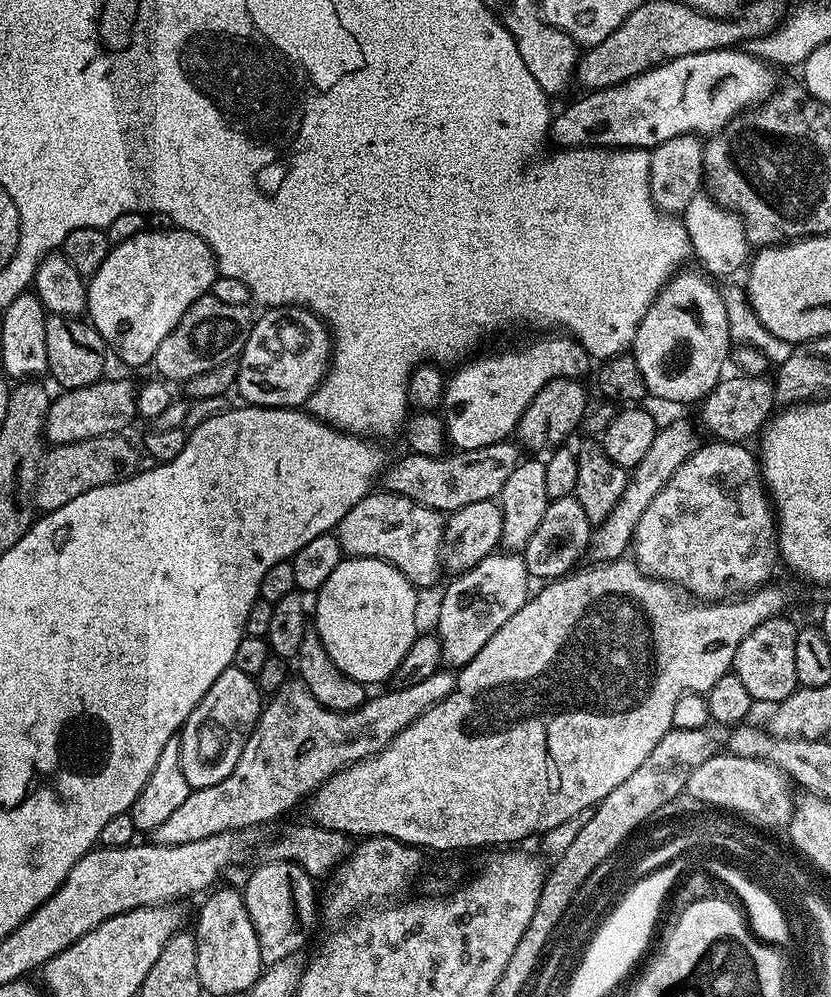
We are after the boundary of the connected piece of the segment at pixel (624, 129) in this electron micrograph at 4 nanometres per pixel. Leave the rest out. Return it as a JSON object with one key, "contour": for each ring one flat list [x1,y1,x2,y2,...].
{"contour":[[733,46,731,48,720,48,717,52,695,52,694,54,686,54,679,56,673,60,669,60,663,64,657,64,655,68,647,68,642,74,638,74,634,78,630,78,621,84,615,84,612,88,600,88,597,92,588,92,584,94,581,100,573,102,569,108,564,108,561,112,557,111,553,115,552,123,550,125,550,140,551,143,556,143,555,147,560,150,571,150,574,148,607,148,609,150,614,148,657,148,662,142,666,142,670,138,678,138,679,136,699,136,707,138,714,132,720,132,730,123,736,119,737,116,749,111,753,106,759,106,766,100,772,99,777,87,776,81,777,69,773,67,767,60,761,59,759,56,753,54,751,51,739,52,739,47]]}

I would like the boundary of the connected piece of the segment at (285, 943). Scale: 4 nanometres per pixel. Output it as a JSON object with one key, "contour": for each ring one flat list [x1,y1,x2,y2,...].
{"contour":[[275,858,260,864,248,876,248,881,242,887,244,905,250,914,250,922,254,922,254,934,258,934,258,950,261,961,265,965,280,962,282,958,299,953,304,944,304,932,300,929,300,920,296,911,300,904,296,896,304,896,304,908,308,912,317,911,318,888,314,885,314,878,302,866,292,864,288,860]]}

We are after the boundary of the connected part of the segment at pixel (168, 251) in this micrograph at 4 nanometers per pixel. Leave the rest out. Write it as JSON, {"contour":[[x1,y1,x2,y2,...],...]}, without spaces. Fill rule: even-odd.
{"contour":[[177,227,165,232,145,230,134,234,134,238,126,238,126,242,109,247,106,262,102,262,102,266,98,266,96,273,87,281,86,316,105,345,132,370,138,370,143,364,151,365,155,361,158,346,162,346,166,334,170,334,170,330,182,322,182,314,186,314,186,310,190,310,198,298,211,293,217,275,214,254,208,243,198,238,198,234]]}

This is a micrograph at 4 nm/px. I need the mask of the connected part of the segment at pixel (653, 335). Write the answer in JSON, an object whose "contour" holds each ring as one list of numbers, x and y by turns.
{"contour":[[681,270,675,273,672,279,664,285,664,288,658,294,658,298,650,306,650,310,646,310,646,318,642,318,642,322,638,326,638,330,632,339,632,347,630,349,631,356,638,362,638,370,642,370,642,378,646,378,646,386,648,387,649,393,651,393,653,397,656,395,660,400,669,400,672,404,692,404,695,400,696,403,703,401,704,397,709,396,716,388,716,385,720,383,722,377,725,375,724,364,726,368,730,360,730,341,728,338,728,319,726,318,724,293,719,287,716,289,715,286,712,285,715,283,713,283,703,271,688,271,689,270]]}

